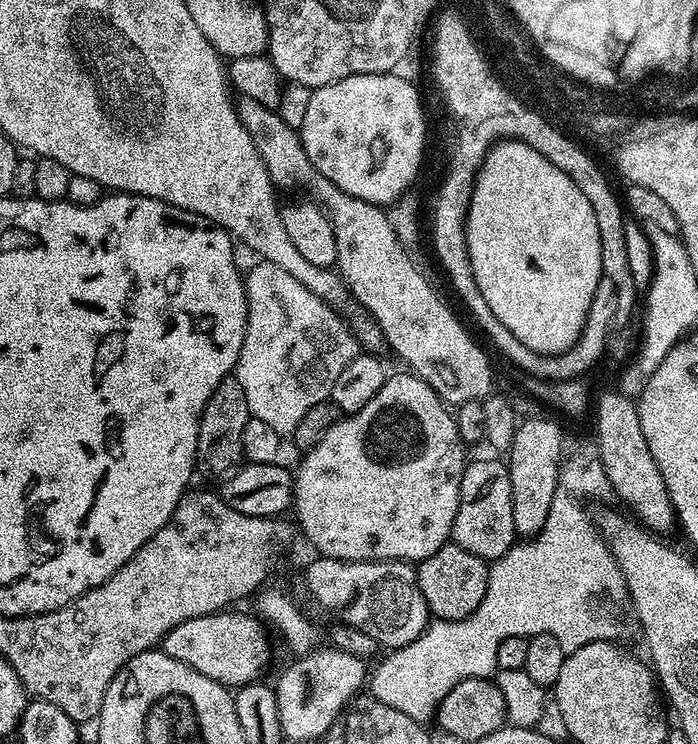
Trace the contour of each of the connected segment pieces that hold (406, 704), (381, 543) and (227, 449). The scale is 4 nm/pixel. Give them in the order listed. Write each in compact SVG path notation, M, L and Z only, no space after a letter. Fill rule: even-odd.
M591 439L576 440L564 449L564 461L558 478L558 490L554 494L554 503L550 506L550 514L546 518L546 526L538 530L535 538L524 538L512 545L512 548L502 558L491 561L490 587L484 597L487 600L512 600L516 590L526 590L534 596L534 608L540 620L532 620L533 612L504 612L504 608L492 608L487 612L479 608L461 620L433 619L422 635L414 638L401 648L393 648L387 653L388 657L370 672L371 699L382 702L386 706L394 706L394 710L402 710L402 714L410 714L410 718L421 722L428 722L436 715L436 707L458 686L458 682L466 682L466 678L494 677L498 690L502 690L502 698L506 698L507 723L517 728L536 728L539 720L544 716L544 696L546 690L538 686L522 670L519 672L498 671L498 646L511 636L537 636L540 631L554 634L558 643L562 645L565 654L586 646L593 640L619 641L624 632L624 620L620 617L620 603L628 600L628 587L624 575L614 554L608 549L608 542L604 539L596 521L586 509L580 505L580 500L587 496L609 495L610 489L604 464L600 460L600 451L596 449Z
M403 370L403 371L404 371L404 372L400 372L400 373L398 373L398 374L397 374L397 376L392 376L392 375L389 375L389 376L388 376L388 377L387 377L387 379L385 379L385 381L384 381L384 385L383 385L383 386L382 386L382 390L378 390L378 394L374 394L374 398L370 398L370 402L366 402L366 406L362 406L362 410L358 410L358 411L357 411L357 412L353 412L353 413L351 413L351 414L348 414L348 415L345 415L345 416L344 416L344 417L343 417L343 418L341 418L341 419L340 419L340 420L339 420L339 422L337 422L337 424L335 424L335 425L334 425L334 426L330 426L330 430L326 430L326 438L322 438L322 442L318 442L318 446L314 446L314 447L313 447L313 448L309 448L309 449L307 449L307 451L305 451L305 452L304 452L304 453L303 453L303 456L304 456L304 461L302 461L302 462L301 462L301 464L300 464L300 469L299 469L299 468L298 468L298 467L297 467L297 468L296 468L296 469L295 469L295 472L294 472L294 483L293 483L293 485L292 485L292 502L293 502L293 505L294 505L294 513L295 513L295 512L296 512L296 520L297 520L297 521L296 521L296 520L295 520L295 523L296 523L296 524L297 524L297 525L298 525L298 528L299 528L299 524L298 524L298 523L300 523L300 528L301 528L301 530L302 530L302 531L304 531L304 536L305 536L305 538L306 538L306 539L308 539L308 540L309 540L309 542L310 542L310 543L312 543L312 544L313 544L313 546L314 546L314 547L316 547L316 548L317 548L317 550L318 550L318 551L320 551L320 552L317 552L317 553L319 553L319 555L320 555L320 556L321 556L321 557L326 557L326 556L329 556L329 557L330 557L330 558L334 558L334 559L335 559L335 560L402 560L402 561L405 561L405 562L419 562L419 561L422 561L422 560L425 560L425 559L426 559L426 558L430 558L430 554L434 554L434 550L438 550L438 549L439 549L439 548L441 548L441 546L443 546L443 544L446 544L446 543L449 543L449 540L450 540L450 537L451 537L451 535L452 535L452 527L453 527L453 526L454 526L454 518L455 518L455 517L456 517L456 515L457 515L457 514L458 514L458 502L459 502L459 501L460 501L460 487L461 487L461 486L462 486L462 474L463 474L463 473L464 473L464 466L465 466L465 463L466 463L466 455L465 455L465 456L464 456L464 451L466 451L466 445L465 445L465 442L464 442L464 439L462 439L462 438L461 438L461 437L460 437L460 435L459 435L459 434L458 434L458 426L457 426L457 425L456 425L456 418L455 418L455 415L453 415L453 413L452 413L452 412L451 412L451 411L450 411L450 408L449 408L449 405L447 405L447 404L445 404L445 403L444 403L444 401L443 401L443 400L441 400L441 398L440 398L440 396L439 396L439 395L438 395L438 394L437 394L437 393L436 393L436 391L435 391L435 390L433 390L433 389L432 389L432 388L431 388L431 387L430 387L430 386L429 386L429 384L427 384L427 383L426 383L426 381L425 381L425 380L424 380L424 379L423 379L423 378L421 378L421 376L418 376L418 375L415 375L415 374L413 374L413 373L412 373L412 372L411 372L411 371L408 371L408 370Z
M234 376L224 379L202 410L196 447L196 468L199 475L201 472L202 475L219 481L231 476L240 467L244 460L244 431L248 419L250 415L241 384Z

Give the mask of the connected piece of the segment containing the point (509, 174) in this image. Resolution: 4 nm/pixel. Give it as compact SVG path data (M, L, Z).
M504 138L493 143L476 173L464 229L474 280L495 317L522 345L538 355L556 358L559 352L571 353L583 334L595 287L604 275L602 238L598 218L594 218L594 206L590 206L586 194L560 176L551 163L544 164L536 153L534 146L521 140Z

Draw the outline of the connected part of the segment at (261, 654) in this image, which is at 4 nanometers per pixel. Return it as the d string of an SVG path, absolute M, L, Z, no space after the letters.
M225 610L215 612L213 616L203 616L202 618L190 618L190 622L182 622L179 626L174 626L164 635L162 641L162 650L175 660L182 661L183 664L189 664L198 674L206 674L214 682L223 684L229 689L235 690L241 684L249 683L250 678L255 672L260 672L272 660L272 644L268 641L269 629L255 615L247 616L240 610Z

